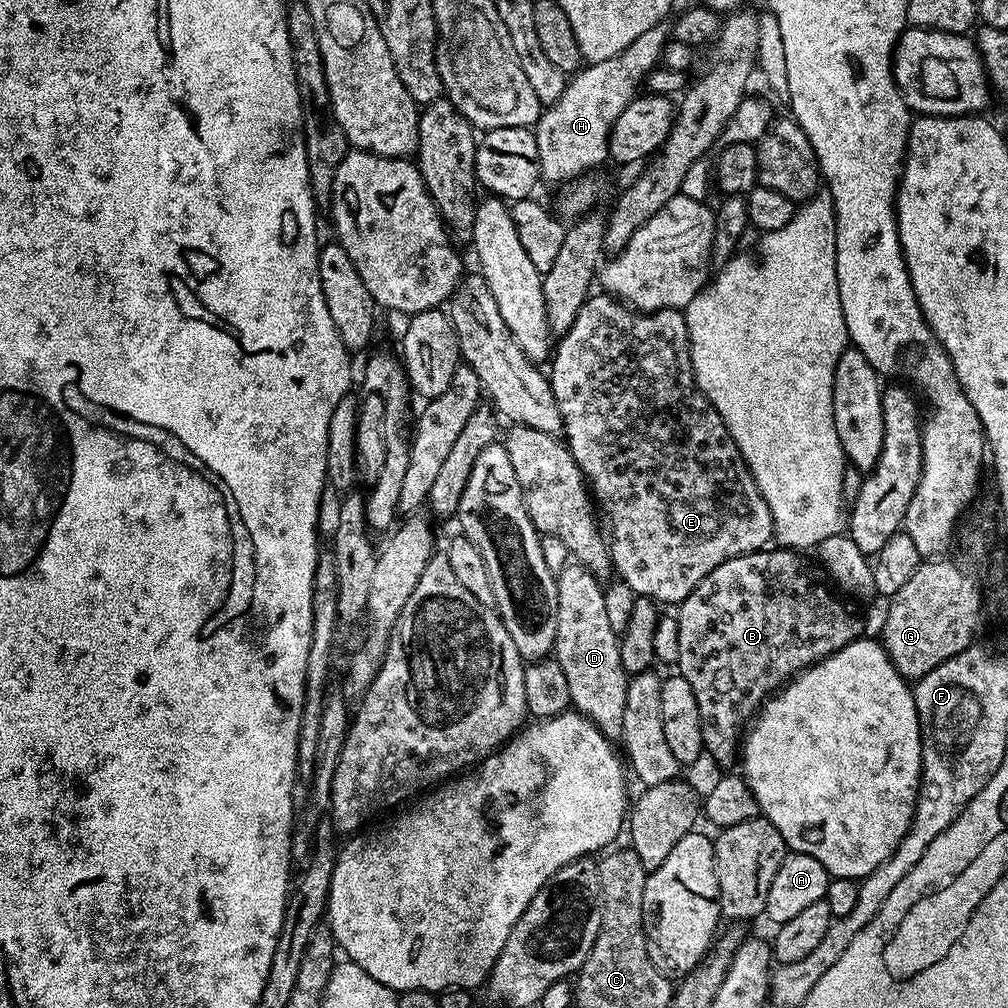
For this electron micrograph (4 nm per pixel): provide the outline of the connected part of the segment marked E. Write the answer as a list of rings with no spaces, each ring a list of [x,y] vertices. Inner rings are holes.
[[[589,295],[582,310],[578,310],[578,318],[574,318],[574,326],[570,326],[565,336],[559,337],[554,355],[550,360],[550,365],[552,364],[550,379],[554,398],[558,402],[558,410],[564,419],[562,436],[569,452],[572,453],[574,462],[584,473],[584,479],[590,485],[595,503],[599,505],[602,512],[604,507],[604,512],[608,515],[608,524],[612,527],[610,551],[615,575],[623,584],[630,586],[630,590],[634,590],[637,596],[645,596],[661,605],[676,606],[691,594],[694,586],[698,586],[698,582],[702,582],[706,574],[710,574],[710,570],[722,566],[722,562],[767,549],[773,543],[770,506],[766,506],[766,502],[760,497],[758,486],[734,438],[730,438],[718,410],[700,393],[700,387],[696,384],[696,375],[692,372],[692,347],[688,341],[688,323],[684,321],[683,311],[679,308],[663,308],[657,312],[638,312],[614,296],[596,295]]]

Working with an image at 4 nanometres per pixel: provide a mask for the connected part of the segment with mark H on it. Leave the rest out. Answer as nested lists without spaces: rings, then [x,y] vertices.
[[[661,22],[642,30],[630,46],[610,58],[585,65],[570,79],[558,102],[549,105],[534,125],[541,179],[567,183],[587,173],[592,166],[607,161],[608,138],[612,124],[622,110],[635,100],[647,76],[661,63],[670,28]]]

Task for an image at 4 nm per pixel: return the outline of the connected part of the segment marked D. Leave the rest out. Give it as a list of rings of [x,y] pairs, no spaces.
[[[570,562],[556,578],[558,586],[558,634],[554,658],[562,666],[566,674],[566,683],[570,685],[571,707],[581,712],[602,735],[616,742],[622,734],[622,714],[626,714],[626,690],[628,689],[629,673],[625,672],[620,657],[620,636],[610,630],[610,617],[606,615],[606,598],[601,581],[579,562]]]

